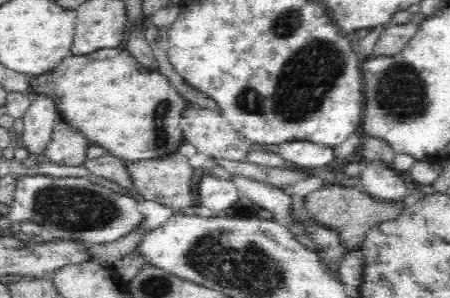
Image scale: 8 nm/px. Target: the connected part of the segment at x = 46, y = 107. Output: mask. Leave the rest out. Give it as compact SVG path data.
M34 93L30 97L30 105L22 118L24 132L20 144L24 145L30 155L41 158L44 145L52 130L52 123L58 117L55 99L50 95Z

